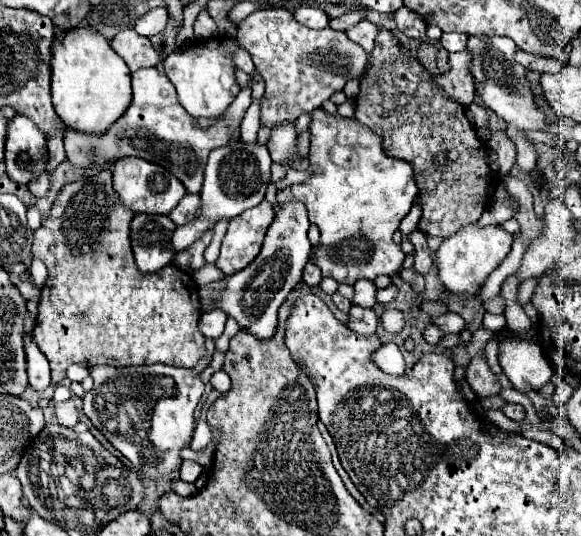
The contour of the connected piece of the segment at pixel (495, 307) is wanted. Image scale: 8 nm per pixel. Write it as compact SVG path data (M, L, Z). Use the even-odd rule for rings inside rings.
M497 294L497 296L491 298L491 300L481 300L481 304L483 304L483 308L485 308L487 312L491 312L491 314L503 314L503 310L505 310L505 300L503 300L501 294Z

